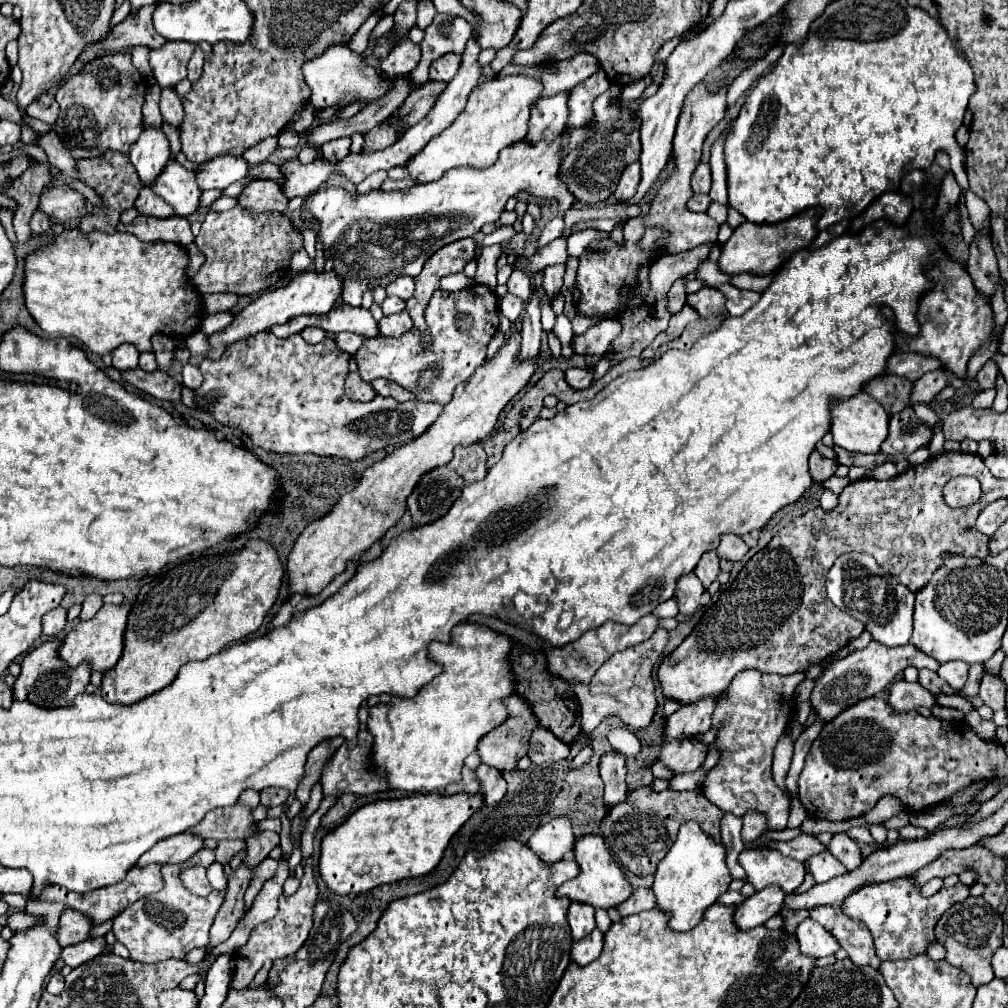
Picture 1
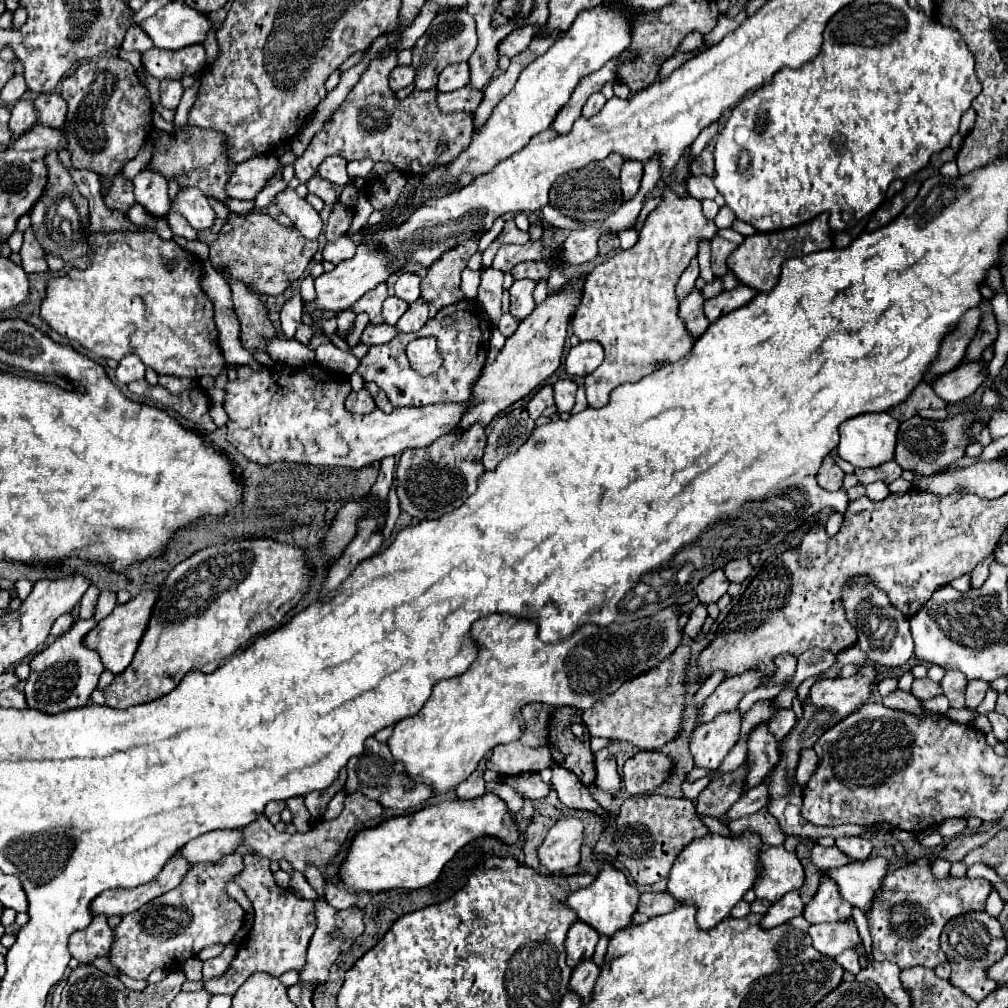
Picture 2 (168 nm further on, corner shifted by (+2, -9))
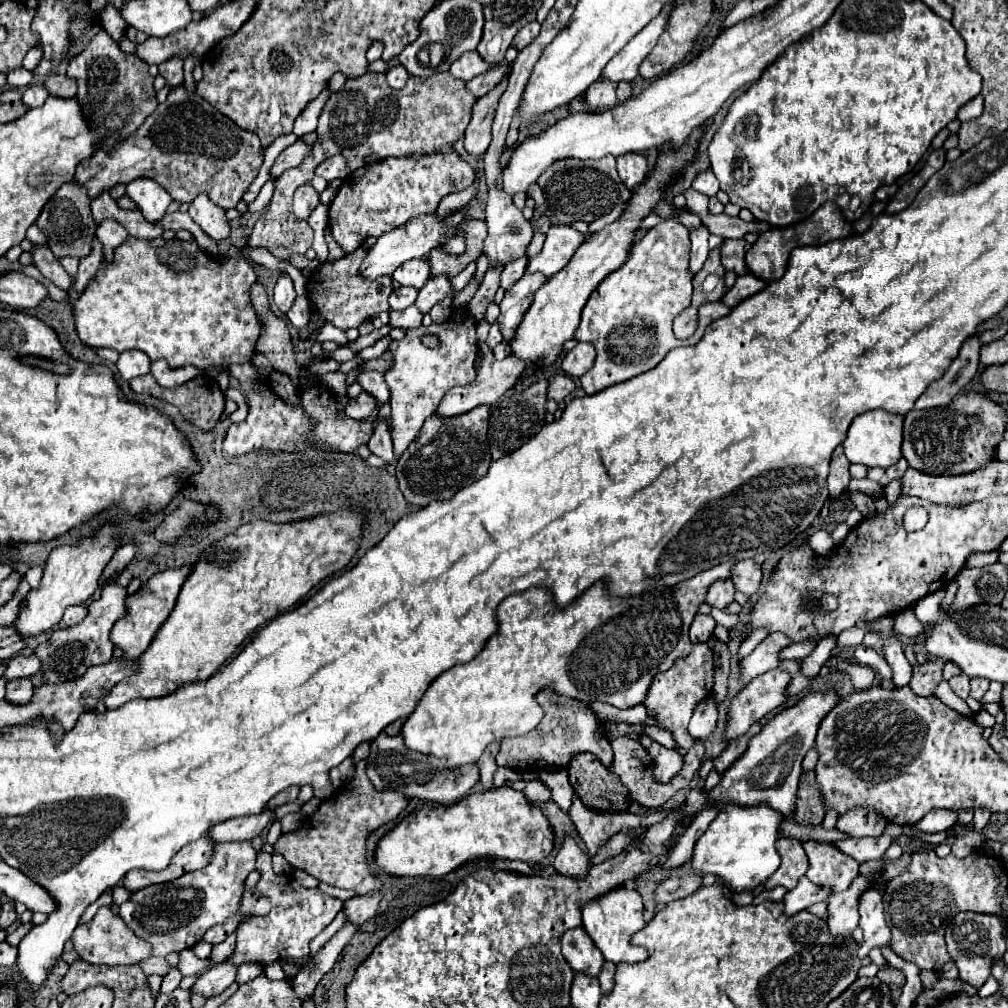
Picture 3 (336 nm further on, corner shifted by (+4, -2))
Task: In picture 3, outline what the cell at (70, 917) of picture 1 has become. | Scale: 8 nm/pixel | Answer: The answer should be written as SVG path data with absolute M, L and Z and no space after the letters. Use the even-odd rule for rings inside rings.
M103 906L99 908L99 912L95 914L95 918L87 924L81 924L75 928L73 932L73 946L75 952L91 964L109 964L109 966L117 966L117 964L135 964L149 954L149 946L145 946L145 942L141 942L141 938L137 938L119 918L119 914L111 908L111 906Z

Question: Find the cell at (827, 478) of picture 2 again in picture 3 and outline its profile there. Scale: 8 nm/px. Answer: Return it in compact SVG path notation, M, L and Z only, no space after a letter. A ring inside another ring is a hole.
M837 446L831 458L831 468L829 468L829 476L827 476L827 486L829 486L829 494L841 496L849 484L849 460L843 454L843 446Z

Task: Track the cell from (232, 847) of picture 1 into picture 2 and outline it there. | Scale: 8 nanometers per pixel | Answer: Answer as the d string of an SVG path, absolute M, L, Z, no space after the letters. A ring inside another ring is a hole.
M245 855L245 869L241 875L235 877L249 899L253 901L255 909L255 923L241 943L235 959L229 963L227 971L221 977L213 977L203 981L203 987L209 993L227 993L235 995L237 989L247 981L249 975L255 971L265 971L269 975L281 975L289 969L303 969L307 957L307 945L311 933L315 931L315 903L299 899L289 889L283 889L275 883L275 877L269 869L269 859L261 855Z

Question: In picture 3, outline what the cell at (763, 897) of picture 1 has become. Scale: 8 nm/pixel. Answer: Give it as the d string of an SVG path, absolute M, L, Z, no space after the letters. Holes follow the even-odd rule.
M805 876L799 880L799 884L789 890L783 898L783 904L785 904L785 914L787 916L793 916L809 906L813 906L815 902L823 902L827 900L829 896L829 890L821 890L819 886L813 886Z

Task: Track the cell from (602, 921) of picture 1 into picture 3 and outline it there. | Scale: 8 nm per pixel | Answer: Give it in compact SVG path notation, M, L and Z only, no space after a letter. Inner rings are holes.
M605 961L603 969L598 976L602 994L608 994L613 989L615 971L616 965Z

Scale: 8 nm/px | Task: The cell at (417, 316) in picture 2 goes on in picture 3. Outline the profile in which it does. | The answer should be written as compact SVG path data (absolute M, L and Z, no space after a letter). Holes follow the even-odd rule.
M437 276L437 278L429 278L427 284L419 290L419 296L415 300L415 306L421 312L429 312L437 302L441 302L443 298L447 298L449 294L449 280L445 276Z

